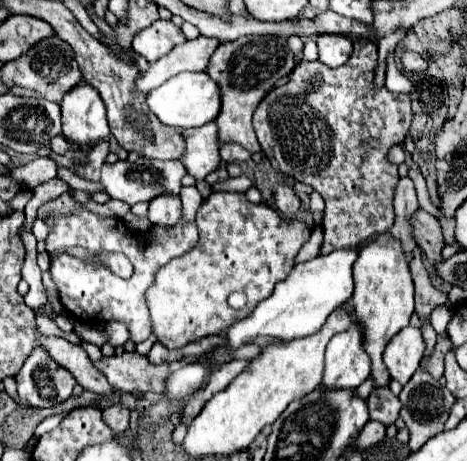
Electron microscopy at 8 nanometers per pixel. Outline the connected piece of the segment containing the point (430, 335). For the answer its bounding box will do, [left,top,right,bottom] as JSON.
[420,321,436,357]

